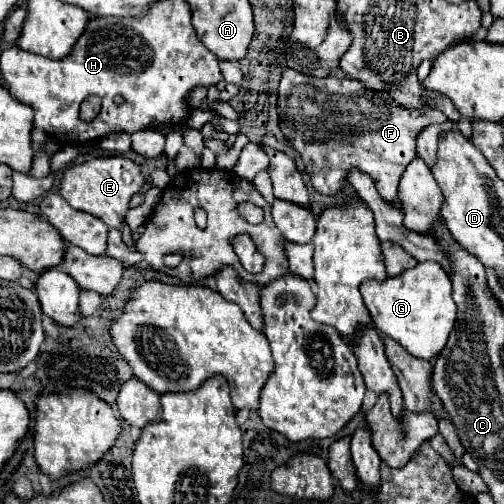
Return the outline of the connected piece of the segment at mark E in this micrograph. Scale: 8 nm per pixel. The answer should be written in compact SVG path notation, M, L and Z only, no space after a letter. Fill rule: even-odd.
M116 154L116 156L106 156L106 158L94 158L84 164L74 164L68 170L64 170L58 194L72 208L100 218L110 228L120 228L120 222L124 220L126 210L128 210L130 198L142 188L144 182L146 178L140 172L140 166L134 164L130 158Z

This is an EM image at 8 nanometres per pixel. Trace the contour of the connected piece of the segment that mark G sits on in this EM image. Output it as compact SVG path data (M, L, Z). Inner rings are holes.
M420 262L400 276L390 276L386 280L366 280L360 286L360 292L376 328L396 340L412 356L432 360L444 348L456 322L456 304L450 294L450 278L440 264Z

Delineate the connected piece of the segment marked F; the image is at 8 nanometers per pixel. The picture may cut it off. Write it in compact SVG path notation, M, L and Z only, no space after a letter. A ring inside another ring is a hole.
M284 68L278 90L280 130L302 156L312 184L322 194L342 188L348 168L360 168L374 176L380 196L398 204L398 182L406 166L416 158L416 136L422 128L448 118L438 110L408 110L382 94L368 90L350 78L312 78L292 68ZM344 98L354 98L354 118L344 108Z

